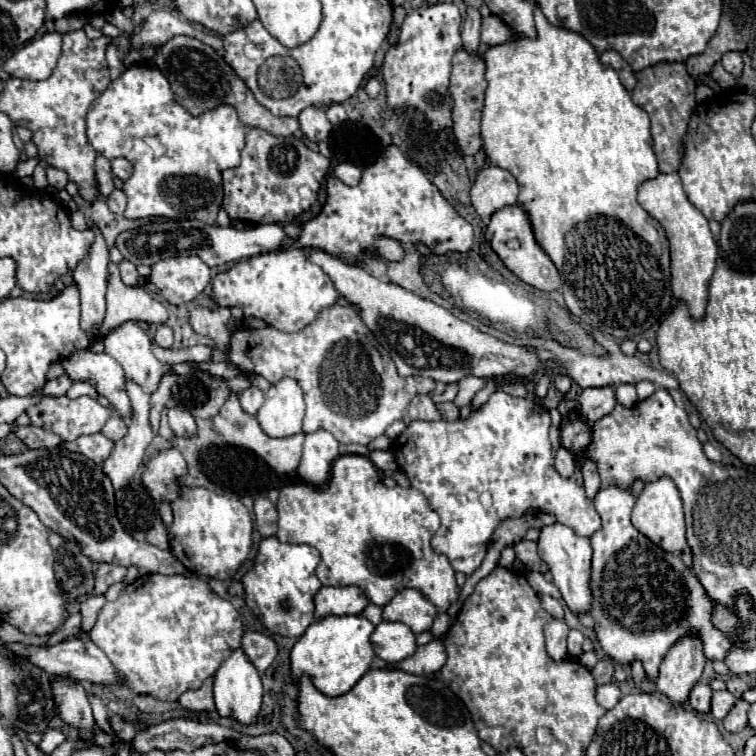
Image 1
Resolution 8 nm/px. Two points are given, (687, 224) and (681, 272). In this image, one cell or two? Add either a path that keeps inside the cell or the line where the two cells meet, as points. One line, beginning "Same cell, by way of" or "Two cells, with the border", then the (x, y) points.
Same cell, by way of (690, 249)

